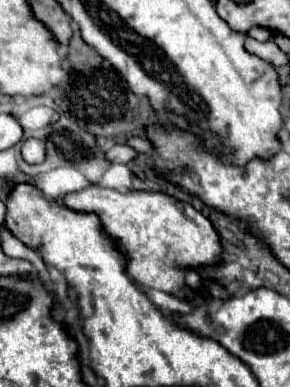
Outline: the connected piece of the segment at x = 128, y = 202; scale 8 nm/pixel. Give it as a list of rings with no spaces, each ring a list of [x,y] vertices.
[[[91,183],[81,191],[63,195],[61,203],[77,213],[95,213],[101,221],[101,229],[125,257],[127,273],[135,281],[175,297],[193,297],[193,291],[185,285],[185,273],[189,269],[221,259],[221,241],[209,219],[189,203],[177,201],[165,193],[135,189],[121,193]]]

